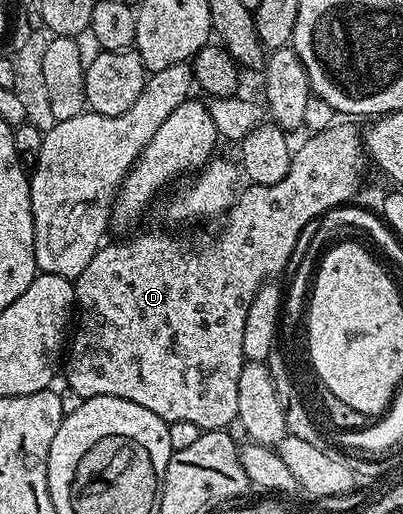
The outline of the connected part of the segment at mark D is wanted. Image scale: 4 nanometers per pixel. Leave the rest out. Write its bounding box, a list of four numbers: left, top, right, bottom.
[66,121,366,432]

